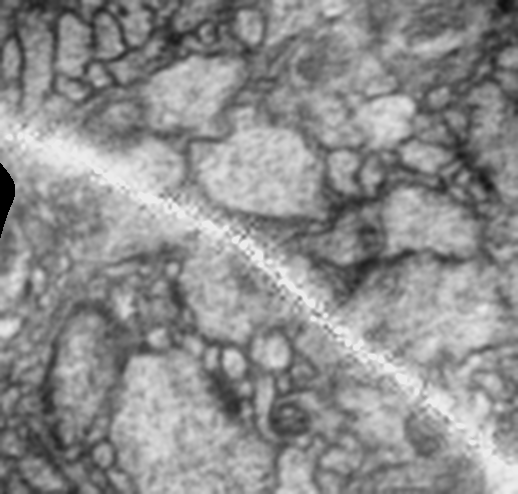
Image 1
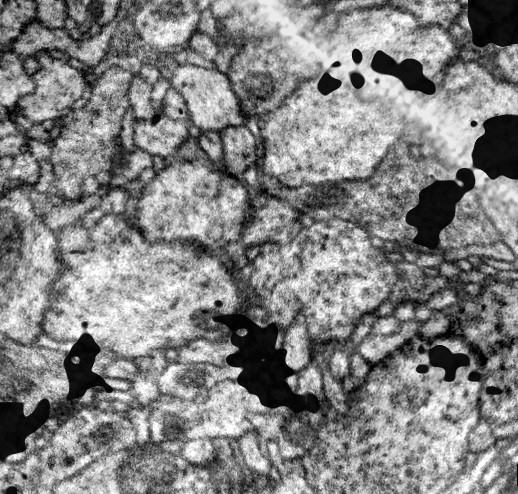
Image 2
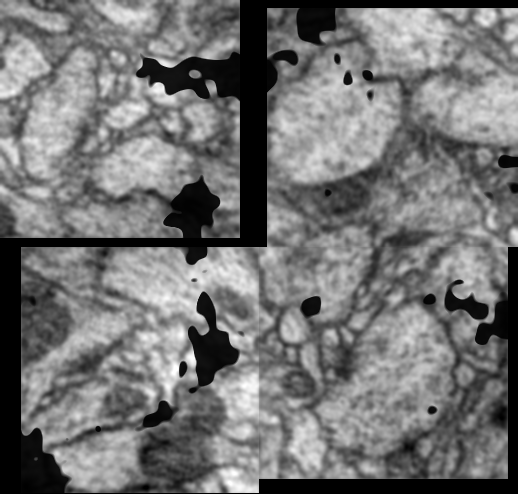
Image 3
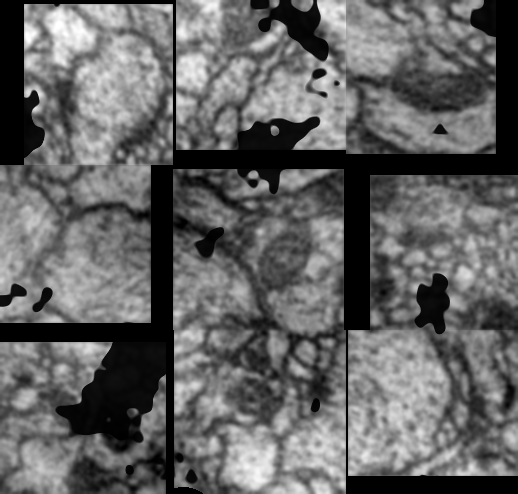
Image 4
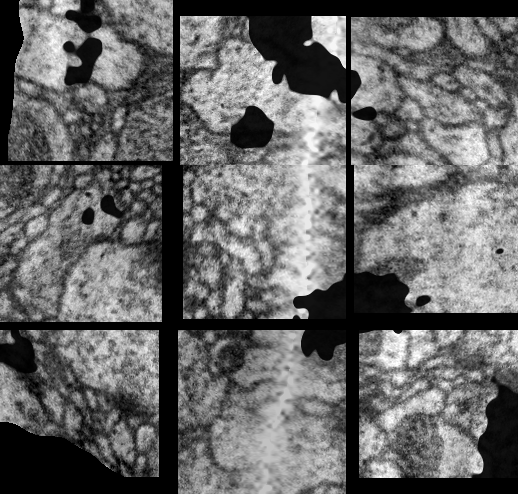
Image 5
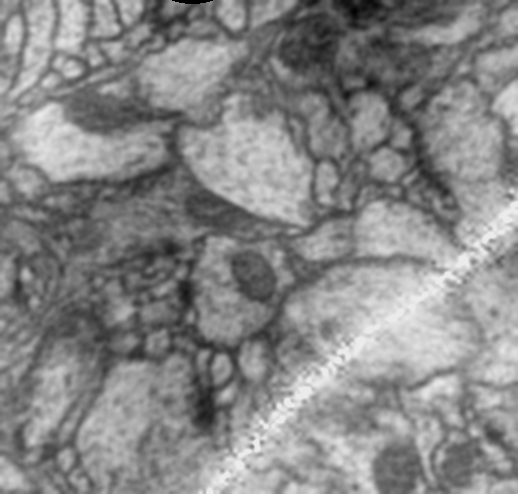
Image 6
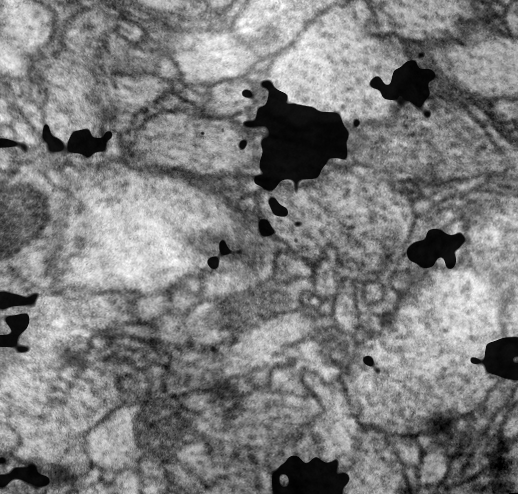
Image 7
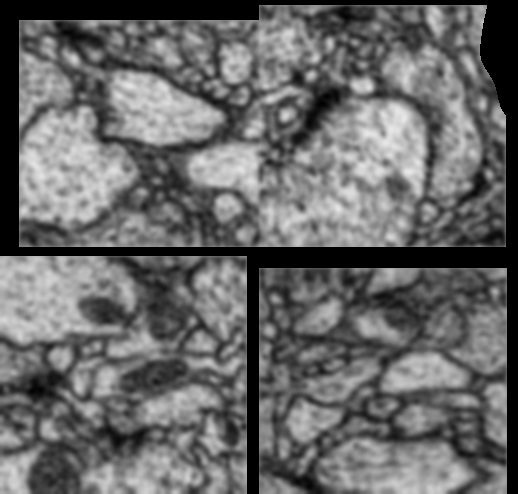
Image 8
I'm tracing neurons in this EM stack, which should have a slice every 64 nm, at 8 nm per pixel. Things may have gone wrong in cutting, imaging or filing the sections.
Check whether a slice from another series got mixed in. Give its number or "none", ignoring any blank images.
none

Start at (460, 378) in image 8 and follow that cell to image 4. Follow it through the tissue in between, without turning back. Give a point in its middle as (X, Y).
(192, 72)

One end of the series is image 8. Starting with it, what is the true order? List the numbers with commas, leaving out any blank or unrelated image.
8, 5, 7, 2, 3, 1, 6, 4

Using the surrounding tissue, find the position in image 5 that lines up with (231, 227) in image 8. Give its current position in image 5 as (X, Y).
(84, 111)

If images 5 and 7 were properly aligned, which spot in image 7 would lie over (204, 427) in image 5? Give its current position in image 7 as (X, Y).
(367, 427)

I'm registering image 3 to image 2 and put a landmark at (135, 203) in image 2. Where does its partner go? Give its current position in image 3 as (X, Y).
(97, 174)

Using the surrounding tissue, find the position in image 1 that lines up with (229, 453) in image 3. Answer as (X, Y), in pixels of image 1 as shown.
(409, 477)

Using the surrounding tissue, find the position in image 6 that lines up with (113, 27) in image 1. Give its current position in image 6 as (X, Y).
(110, 6)

